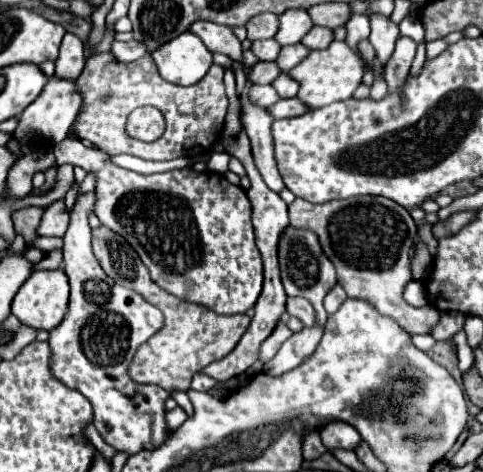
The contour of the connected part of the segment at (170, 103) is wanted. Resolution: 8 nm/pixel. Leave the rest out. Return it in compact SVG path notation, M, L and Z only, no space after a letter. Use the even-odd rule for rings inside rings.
M111 53L91 55L85 63L81 77L75 81L77 91L81 95L81 113L75 123L73 135L77 139L87 139L93 147L109 153L109 155L130 154L151 161L169 161L177 157L189 155L207 155L209 143L211 151L219 141L223 121L227 115L227 95L223 85L225 69L221 65L213 65L209 73L191 87L177 87L159 77L155 61L151 55L137 59L135 63L115 61ZM153 105L157 107L167 123L167 129L161 139L153 143L141 143L137 139L127 139L125 121L129 113L137 107Z

